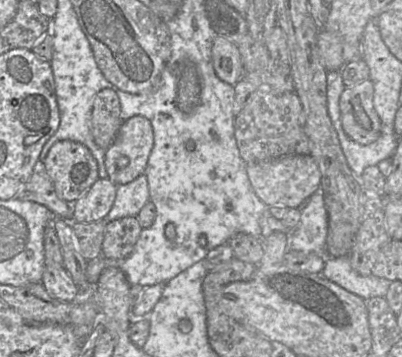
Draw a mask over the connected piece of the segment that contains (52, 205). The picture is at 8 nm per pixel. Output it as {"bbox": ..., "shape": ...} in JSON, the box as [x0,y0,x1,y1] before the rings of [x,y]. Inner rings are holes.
{"bbox":[16,160,73,220],"shape":[[[40,160],[36,162],[31,177],[16,198],[42,204],[55,217],[72,220],[73,202],[64,201],[57,196],[54,185],[45,171],[43,162]]]}

